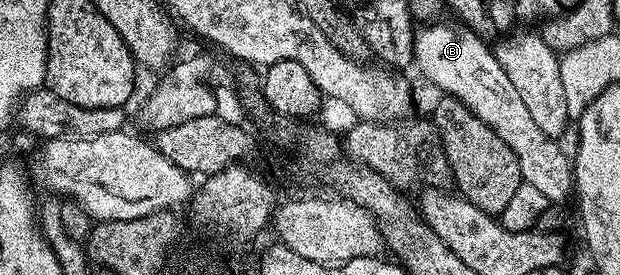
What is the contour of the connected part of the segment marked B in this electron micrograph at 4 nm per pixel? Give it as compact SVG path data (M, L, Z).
M436 20L422 25L413 35L413 60L416 69L421 69L424 79L434 82L442 95L459 99L464 106L487 128L499 136L515 152L524 181L535 184L550 203L568 203L574 193L573 167L570 155L554 139L549 138L539 124L535 124L531 111L523 104L515 84L511 84L503 64L496 53L485 43L486 39L476 30L464 24L452 26L446 20Z

